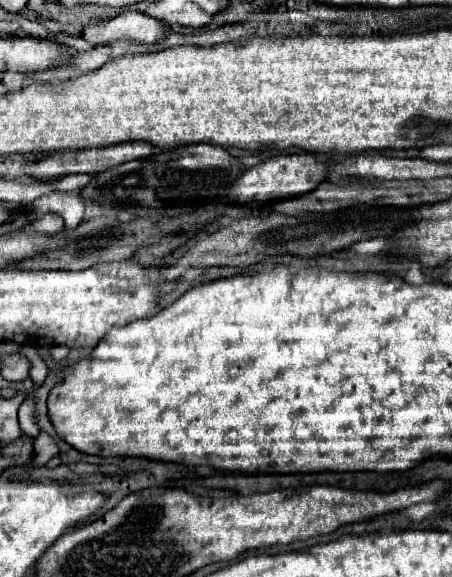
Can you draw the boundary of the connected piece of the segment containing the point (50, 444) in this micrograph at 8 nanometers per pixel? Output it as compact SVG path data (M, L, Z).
M41 431L35 439L35 455L37 455L37 463L41 463L41 465L59 455L55 441L45 431Z

